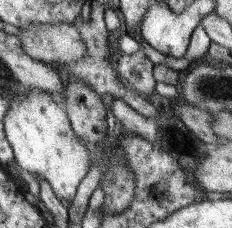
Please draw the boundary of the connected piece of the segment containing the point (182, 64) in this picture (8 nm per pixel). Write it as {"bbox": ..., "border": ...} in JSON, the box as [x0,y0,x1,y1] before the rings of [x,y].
{"bbox":[136,27,210,73],"border":[[[196,27],[196,31],[190,35],[188,39],[188,47],[186,47],[186,53],[180,57],[180,59],[174,59],[174,57],[166,57],[162,55],[160,51],[156,51],[154,47],[150,47],[142,37],[136,37],[138,39],[138,49],[144,51],[144,55],[148,57],[148,61],[152,65],[166,65],[168,69],[176,71],[176,73],[186,73],[190,69],[190,65],[194,61],[202,61],[206,57],[206,49],[210,45],[210,37],[204,33],[202,27]]]}

